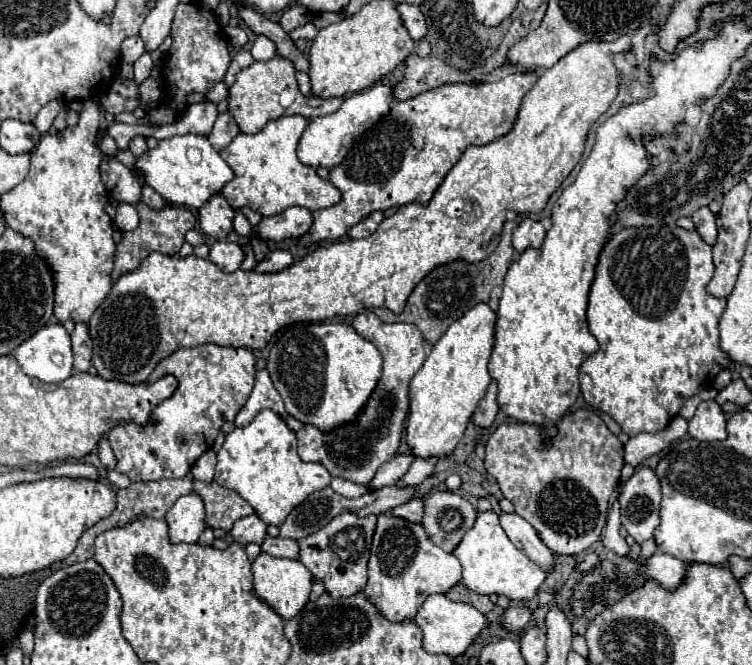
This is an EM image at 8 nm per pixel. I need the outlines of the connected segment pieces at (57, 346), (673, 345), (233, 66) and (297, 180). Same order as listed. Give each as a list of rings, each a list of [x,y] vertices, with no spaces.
[[[62,323],[46,325],[12,351],[22,371],[44,383],[60,383],[72,375],[74,353]]]
[[[654,225],[654,227],[630,227],[630,229],[622,229],[616,233],[610,233],[608,241],[604,243],[600,255],[598,255],[598,265],[596,265],[596,275],[590,287],[590,297],[588,297],[588,327],[590,333],[598,339],[600,349],[596,353],[592,353],[580,367],[580,389],[584,395],[584,401],[596,409],[596,411],[604,411],[608,413],[626,435],[634,437],[638,433],[656,433],[660,429],[664,429],[682,409],[684,401],[698,395],[702,389],[708,389],[714,381],[714,377],[730,365],[728,357],[722,353],[720,345],[718,345],[718,319],[726,307],[726,299],[716,299],[710,297],[706,293],[706,283],[710,281],[714,273],[714,263],[712,263],[712,247],[708,243],[704,243],[696,231],[686,231],[682,227],[668,227],[668,225]]]
[[[244,49],[238,51],[238,55],[232,59],[232,63],[230,63],[230,67],[228,67],[228,73],[226,73],[226,77],[224,77],[224,83],[226,83],[228,87],[232,87],[236,73],[238,73],[240,69],[244,69],[244,67],[250,67],[252,63],[254,63],[254,59],[252,59],[250,51],[244,51]]]
[[[300,115],[280,117],[268,121],[264,129],[254,135],[240,133],[226,149],[220,151],[220,157],[234,171],[234,179],[228,181],[222,189],[224,199],[234,211],[238,211],[240,207],[250,207],[262,217],[268,217],[292,205],[318,211],[342,201],[342,193],[330,181],[320,179],[314,169],[302,165],[296,157],[298,139],[306,125],[308,119]]]

